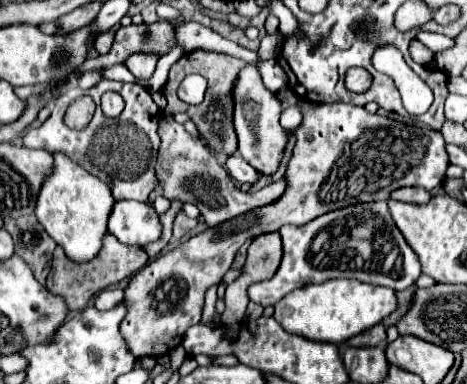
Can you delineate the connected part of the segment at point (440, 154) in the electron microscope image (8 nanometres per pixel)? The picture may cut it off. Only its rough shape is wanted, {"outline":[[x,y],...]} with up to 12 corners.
{"outline":[[347,103],[303,115],[283,197],[191,237],[123,289],[135,359],[167,355],[247,239],[431,191],[439,131]]}

